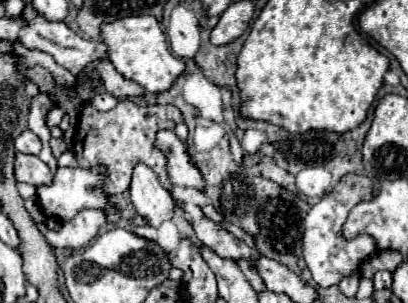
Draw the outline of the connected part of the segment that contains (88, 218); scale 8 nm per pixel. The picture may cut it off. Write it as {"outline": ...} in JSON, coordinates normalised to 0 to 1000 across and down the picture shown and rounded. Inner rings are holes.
{"outline":[[[206,690],[176,729],[157,736],[147,762],[123,762],[108,736],[93,736],[93,756],[127,815],[201,822],[240,776],[240,756],[255,736],[260,710],[250,703],[250,690]]]}

